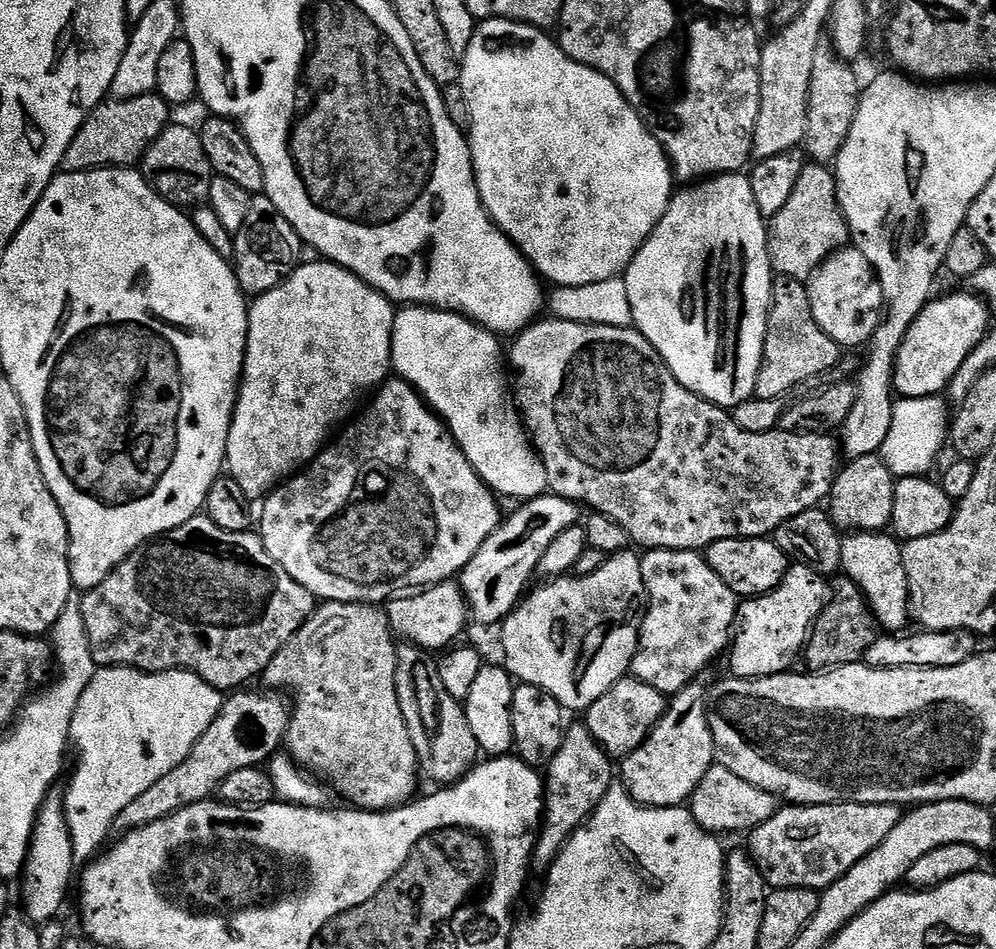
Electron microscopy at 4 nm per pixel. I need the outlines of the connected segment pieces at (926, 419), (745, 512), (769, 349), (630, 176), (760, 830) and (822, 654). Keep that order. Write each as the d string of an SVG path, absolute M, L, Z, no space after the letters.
M927 396L893 403L894 418L890 422L890 434L882 442L878 455L884 459L893 476L923 476L931 473L932 463L946 448L946 429L950 424L950 408L940 396Z
M540 318L529 324L513 339L516 341L512 344L512 352L510 348L510 368L511 371L512 368L516 371L514 399L522 417L522 424L538 459L546 466L547 491L551 495L574 500L585 509L614 518L614 522L618 522L618 526L622 526L622 530L630 534L632 544L636 546L641 544L644 550L690 552L707 550L714 542L722 542L726 538L741 540L759 536L771 537L778 530L778 526L782 526L782 522L802 514L807 508L820 508L827 501L836 481L836 474L842 467L842 449L835 435L783 430L750 434L736 425L729 409L719 408L709 400L703 400L686 386L682 386L682 382L674 378L674 374L658 354L658 350L654 350L654 346L650 346L648 339L636 331L635 327L619 328L566 322L555 318L544 319Z
M777 275L772 282L772 308L768 311L764 361L758 374L755 398L787 397L787 392L794 391L799 384L815 376L823 377L841 359L840 345L824 333L818 322L814 322L805 281Z
M482 20L477 23L470 50L466 50L462 58L458 81L460 89L466 94L466 106L470 106L470 126L466 135L468 145L472 147L472 165L480 201L491 220L508 235L509 240L516 243L516 249L536 269L536 275L541 281L548 283L549 280L552 286L561 288L590 286L590 282L606 282L606 278L623 277L640 247L647 242L648 235L656 229L674 195L672 163L668 161L668 155L658 138L654 138L641 116L632 109L630 102L626 102L618 86L614 86L614 82L610 82L610 78L598 70L574 62L561 50L559 43L548 35L545 29L513 20Z
M802 804L799 806L784 806L779 812L774 814L774 818L770 818L770 822L762 822L762 826L752 829L747 837L747 851L750 858L758 866L758 870L762 874L762 878L768 883L769 889L777 888L814 888L823 890L829 888L834 882L838 882L838 878L842 878L852 866L858 866L858 862L862 862L864 858L872 850L878 846L882 846L886 836L890 834L902 817L902 808L898 804Z
M840 574L834 580L834 593L820 611L820 616L808 633L806 657L816 670L831 670L847 664L859 664L874 646L878 635L876 616L864 593L849 576Z

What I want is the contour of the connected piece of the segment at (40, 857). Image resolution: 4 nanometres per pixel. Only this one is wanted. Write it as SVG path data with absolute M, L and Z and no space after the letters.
M56 798L49 799L41 816L36 820L36 833L32 848L28 852L28 863L22 873L24 880L24 903L22 908L33 922L47 922L57 919L64 908L68 887L72 884L72 871L78 867L76 846L72 829L68 827L68 817L63 803Z

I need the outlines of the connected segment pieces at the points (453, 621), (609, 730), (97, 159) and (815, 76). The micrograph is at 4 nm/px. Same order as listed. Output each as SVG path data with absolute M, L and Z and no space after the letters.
M452 580L433 584L432 587L415 594L401 594L387 601L386 611L392 631L401 641L427 650L444 650L455 645L459 641L456 639L463 634L464 627L470 624L468 601L464 599L464 590L459 583Z
M626 674L617 684L610 686L598 702L594 702L586 710L586 723L590 734L602 746L602 750L613 758L629 756L658 726L658 722L666 711L664 693L654 690L654 686L646 686L646 682Z
M139 96L129 100L109 99L99 104L78 130L74 142L64 155L65 172L87 172L89 168L105 166L132 166L144 159L146 150L164 132L170 123L170 106L159 96Z
M821 42L818 50L814 50L814 70L810 74L802 148L815 163L825 166L831 165L842 150L850 134L850 126L854 126L854 118L858 114L862 80L860 84L859 78L848 68L851 67L836 55L831 43Z

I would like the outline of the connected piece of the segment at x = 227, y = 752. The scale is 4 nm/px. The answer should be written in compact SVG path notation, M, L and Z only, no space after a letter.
M264 690L261 696L248 691L233 691L225 699L224 707L208 727L206 734L198 738L192 753L174 770L170 770L170 774L154 782L154 786L146 790L142 798L122 810L115 822L117 829L135 830L146 827L165 820L184 808L211 801L232 774L238 770L267 765L281 751L292 721L293 705L276 690Z

